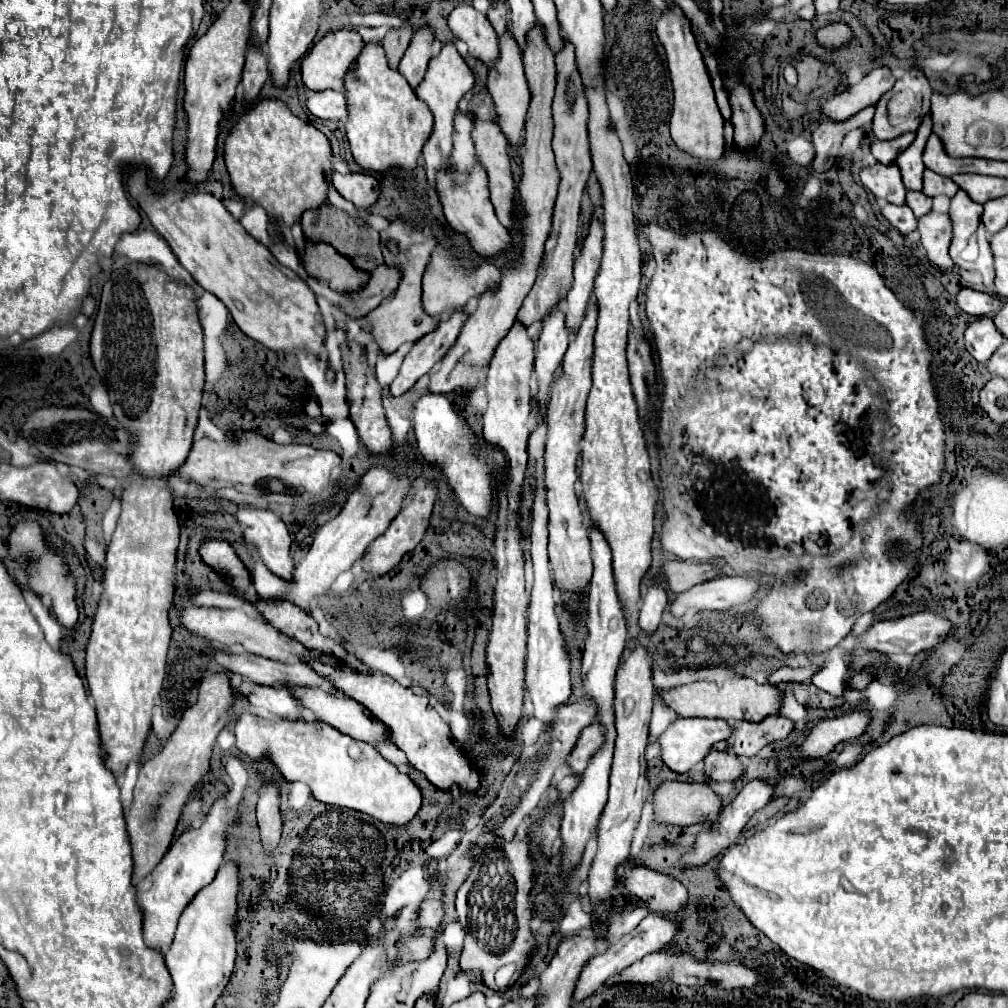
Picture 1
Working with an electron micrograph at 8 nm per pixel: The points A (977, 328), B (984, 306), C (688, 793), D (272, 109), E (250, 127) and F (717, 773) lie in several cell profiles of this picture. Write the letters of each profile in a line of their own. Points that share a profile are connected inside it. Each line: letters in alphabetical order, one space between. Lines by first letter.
A
B
C
D E
F

